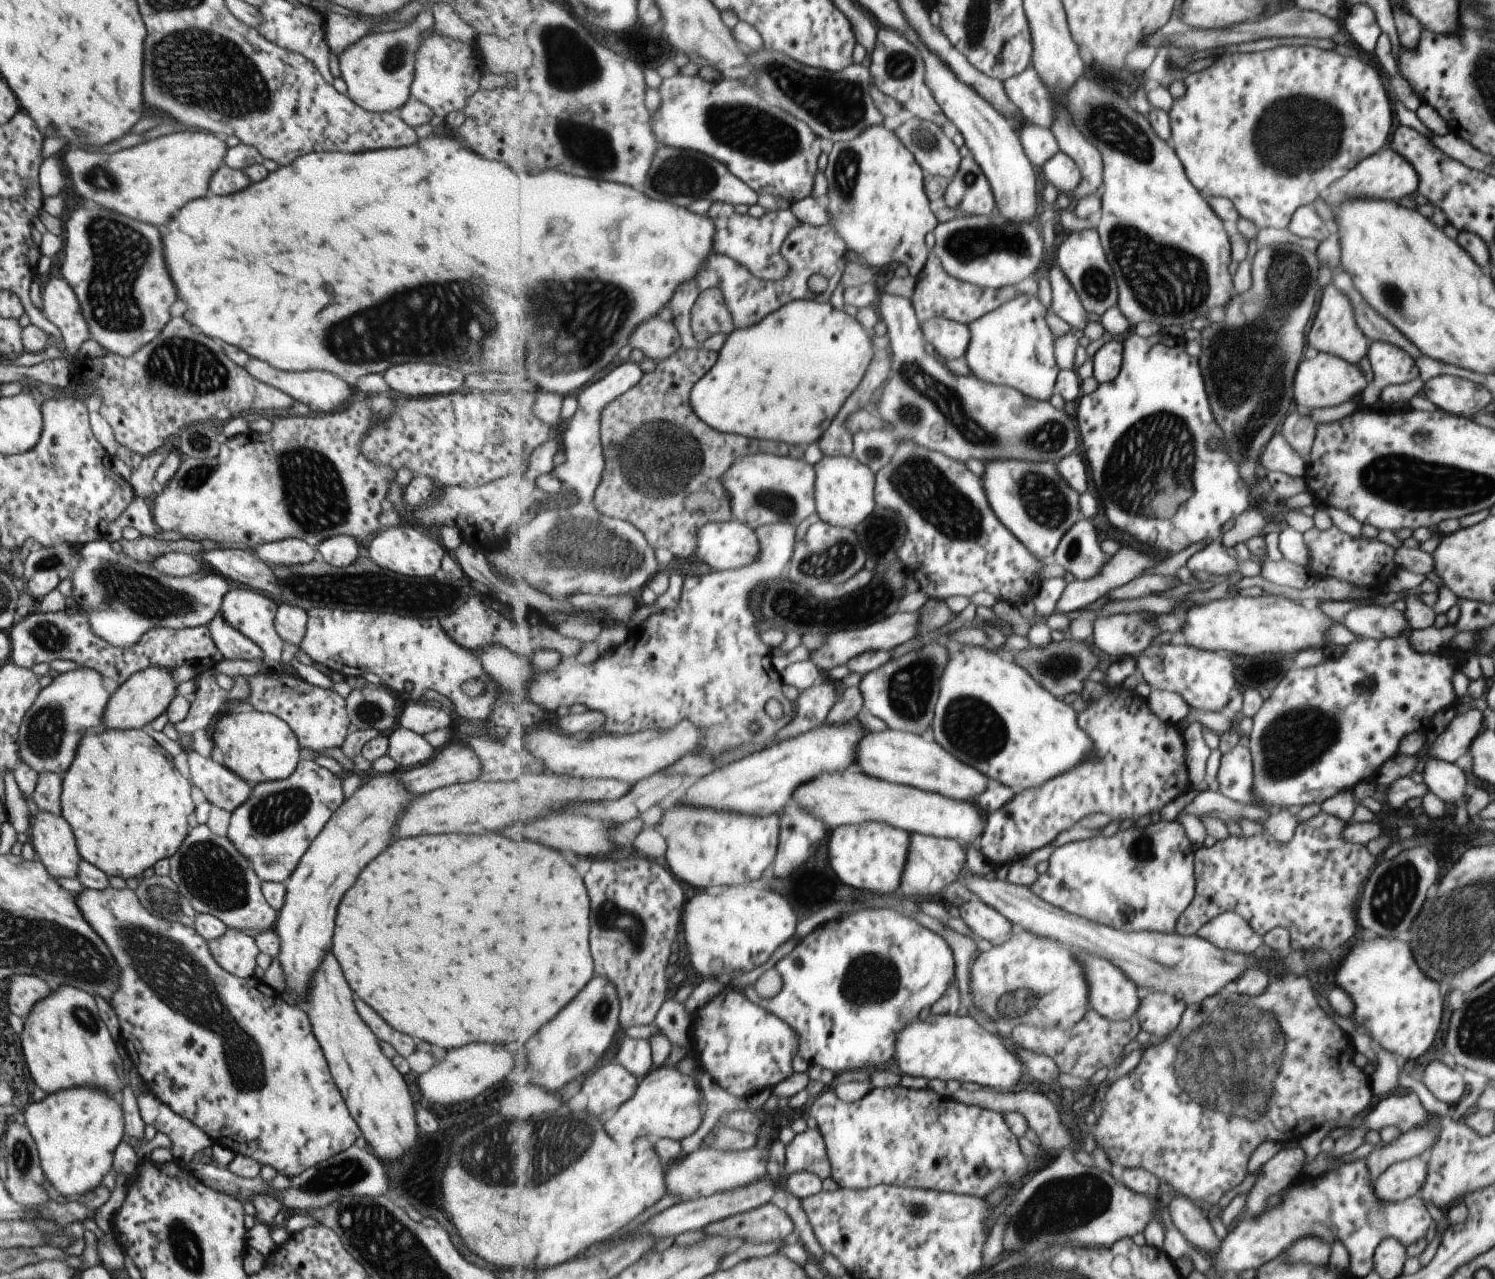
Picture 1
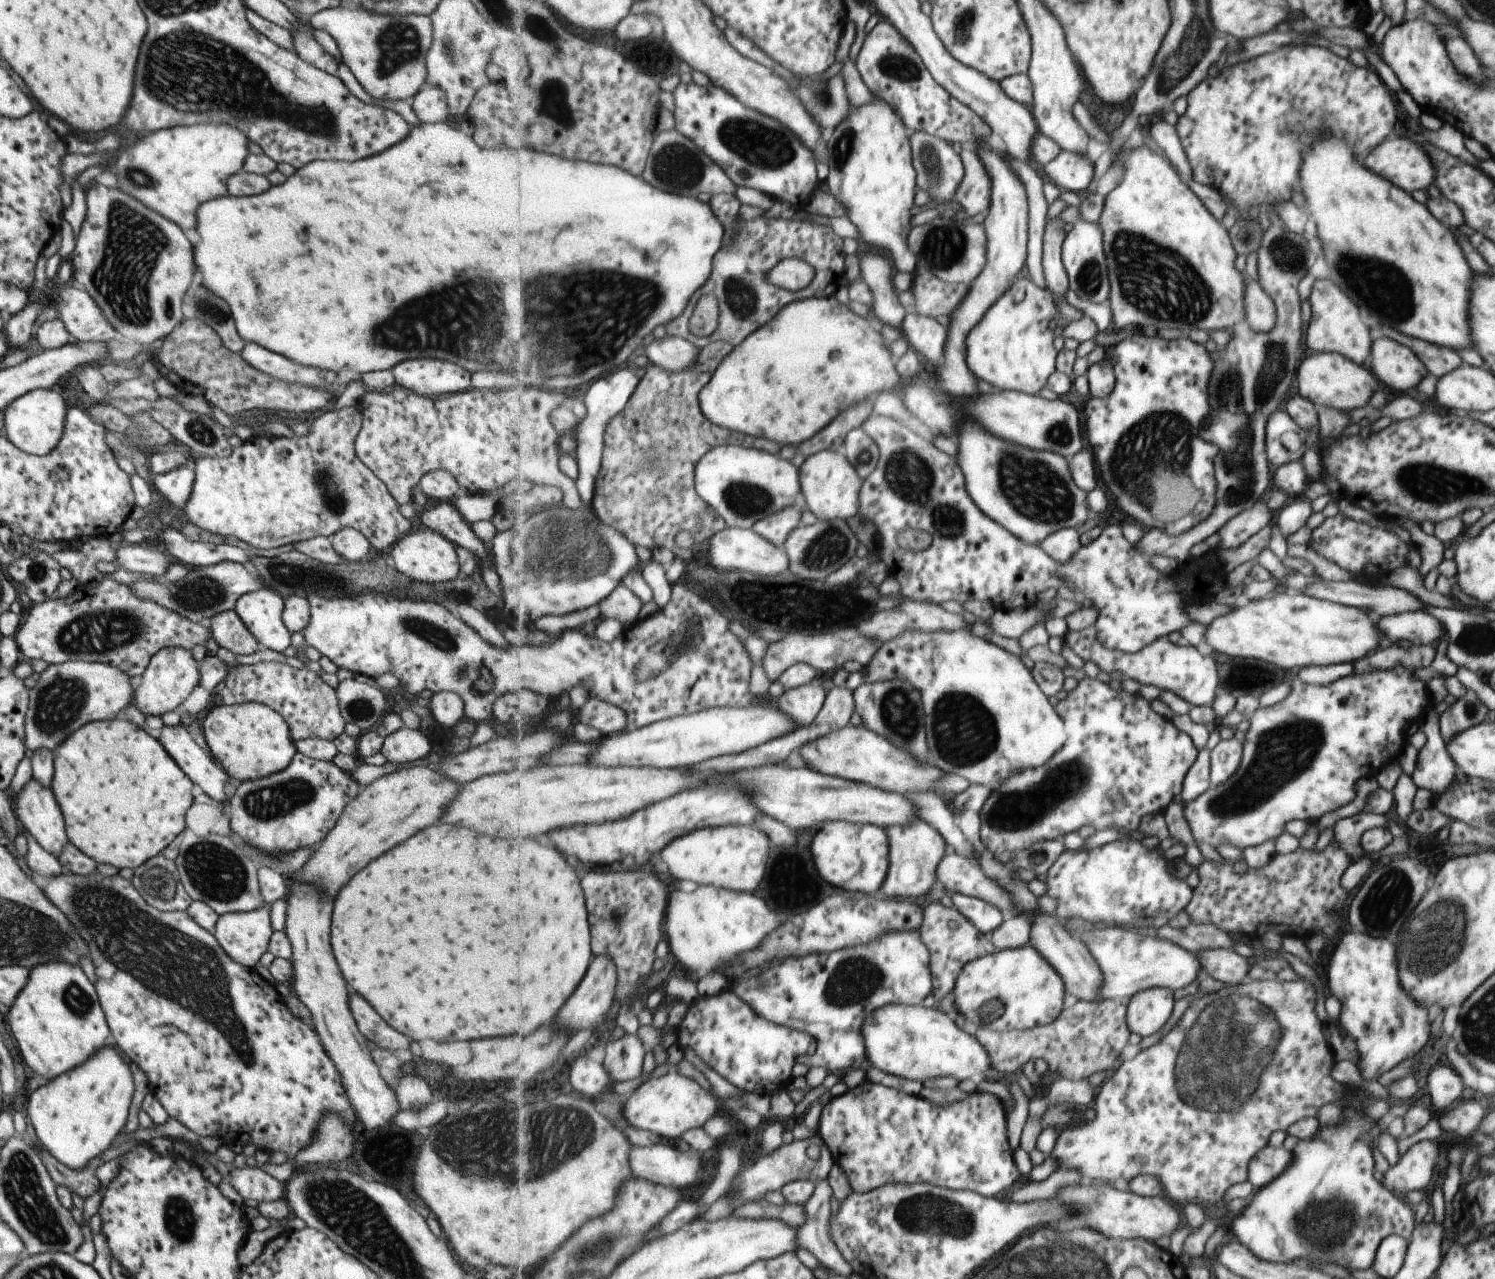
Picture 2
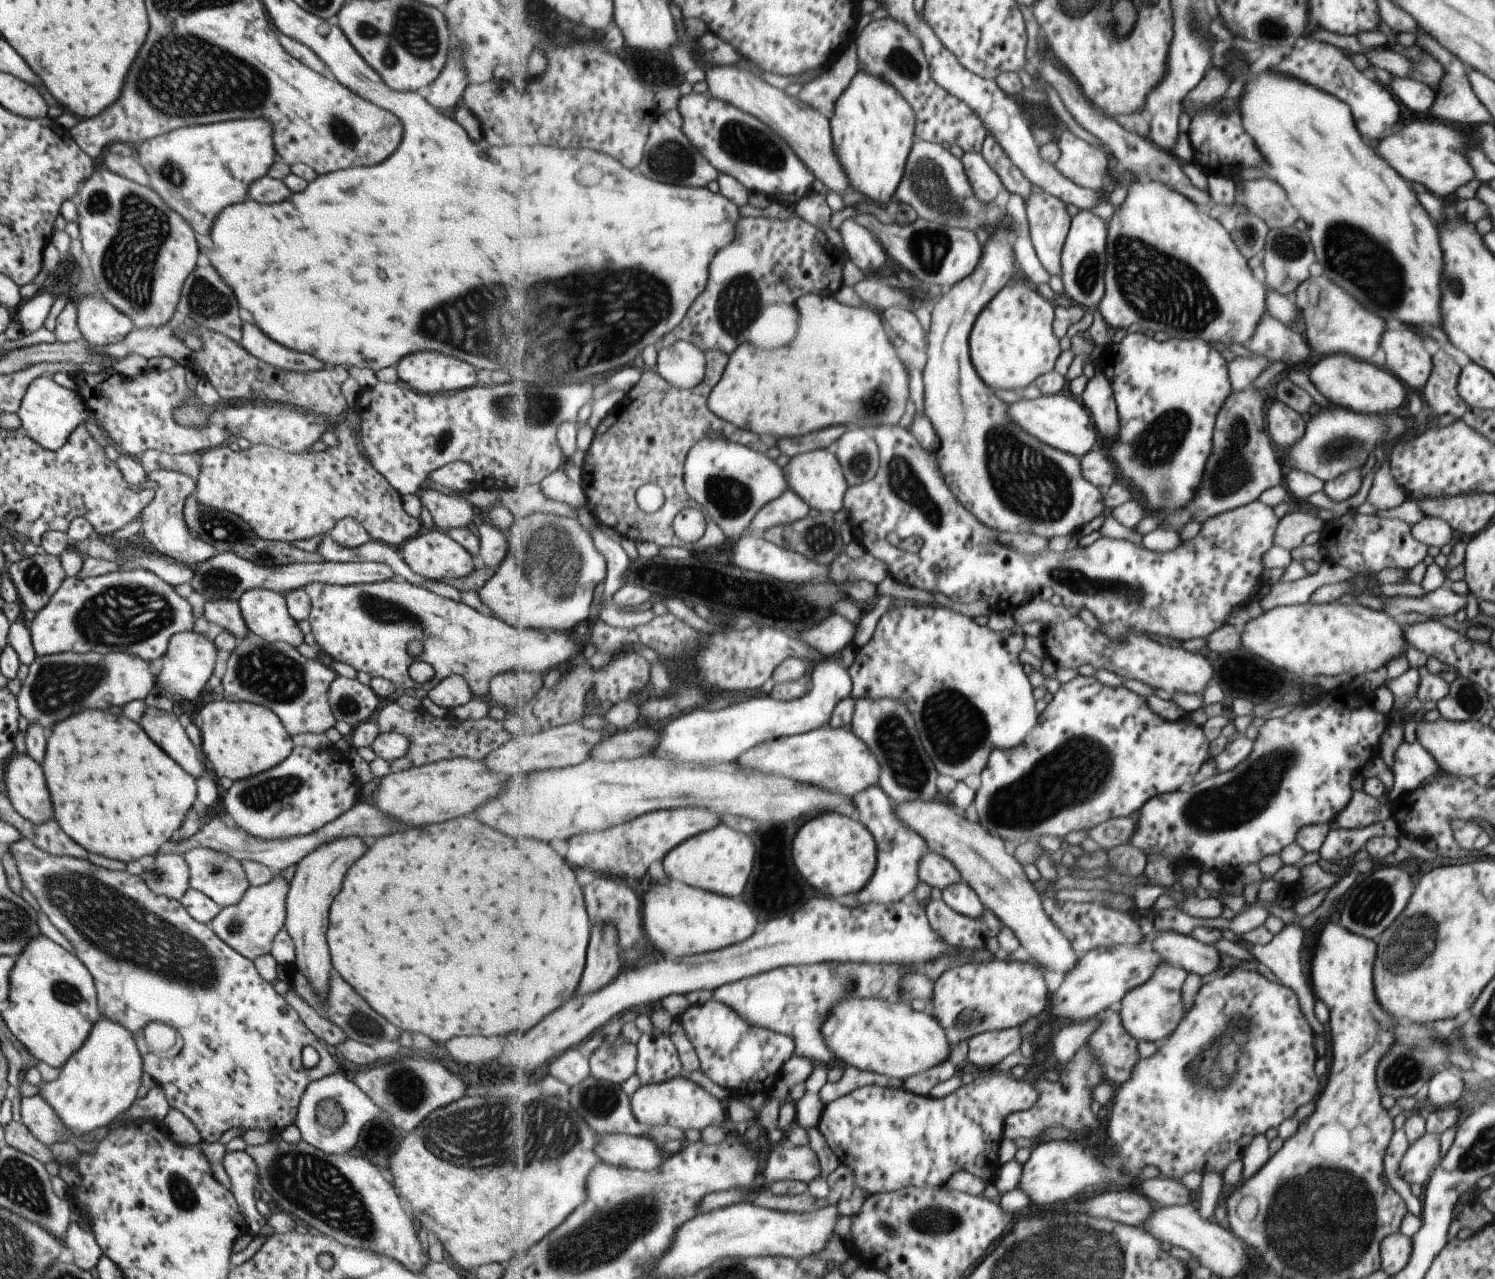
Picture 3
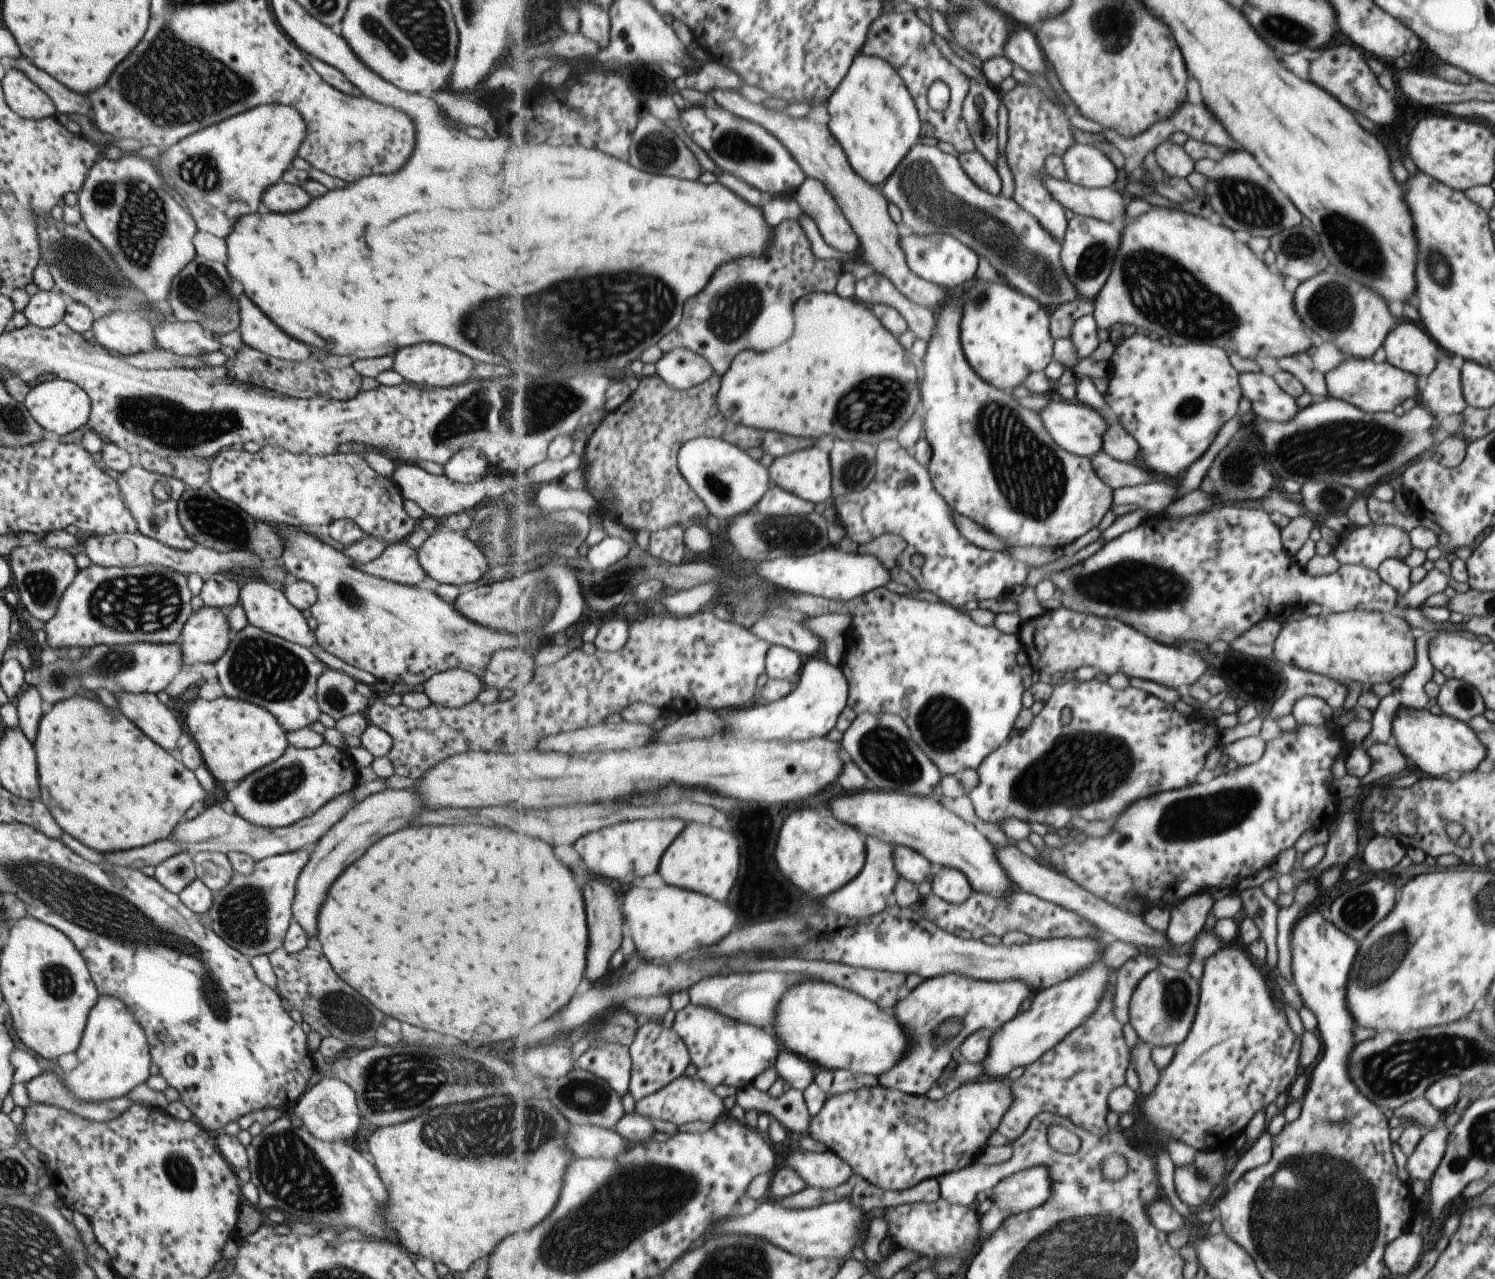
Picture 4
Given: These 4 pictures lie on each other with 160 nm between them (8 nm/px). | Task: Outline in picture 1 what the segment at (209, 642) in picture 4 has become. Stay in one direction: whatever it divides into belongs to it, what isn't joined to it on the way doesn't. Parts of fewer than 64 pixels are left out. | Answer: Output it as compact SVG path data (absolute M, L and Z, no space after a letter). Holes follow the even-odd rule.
M147 666L147 670L131 675L109 696L103 710L101 728L105 730L141 729L143 725L155 720L159 714L166 712L168 704L176 696L177 686L178 684L171 678L169 668Z

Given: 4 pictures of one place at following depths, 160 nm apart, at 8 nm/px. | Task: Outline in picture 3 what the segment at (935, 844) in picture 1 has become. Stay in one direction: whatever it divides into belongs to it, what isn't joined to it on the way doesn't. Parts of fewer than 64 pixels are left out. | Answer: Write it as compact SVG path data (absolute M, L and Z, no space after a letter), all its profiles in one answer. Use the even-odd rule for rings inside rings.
M873 785L854 794L857 802L858 820L861 821L873 834L878 842L878 865L871 880L858 892L856 898L861 905L870 903L890 905L903 900L907 894L914 892L921 880L918 870L922 856L929 851L928 842L912 828L898 818L894 810L893 800L881 788Z

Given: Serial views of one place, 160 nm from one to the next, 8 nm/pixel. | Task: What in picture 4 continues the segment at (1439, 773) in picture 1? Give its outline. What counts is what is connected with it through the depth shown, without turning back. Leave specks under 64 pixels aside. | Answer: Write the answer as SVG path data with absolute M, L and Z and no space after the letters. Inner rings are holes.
M1393 736L1388 738L1385 744L1371 744L1367 750L1367 756L1371 760L1371 768L1369 772L1360 779L1359 787L1371 784L1374 780L1379 780L1383 776L1397 776L1411 771L1411 767L1407 766L1405 757L1397 750L1393 744Z

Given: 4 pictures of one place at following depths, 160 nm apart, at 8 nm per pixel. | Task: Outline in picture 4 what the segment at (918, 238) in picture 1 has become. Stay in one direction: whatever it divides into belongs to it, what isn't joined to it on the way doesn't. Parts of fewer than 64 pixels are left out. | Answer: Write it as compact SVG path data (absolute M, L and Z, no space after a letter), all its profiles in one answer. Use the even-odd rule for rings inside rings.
M865 52L853 61L850 72L831 96L827 110L830 114L831 132L843 145L850 163L867 182L875 186L886 182L922 136L922 118L903 75L887 59L867 55Z

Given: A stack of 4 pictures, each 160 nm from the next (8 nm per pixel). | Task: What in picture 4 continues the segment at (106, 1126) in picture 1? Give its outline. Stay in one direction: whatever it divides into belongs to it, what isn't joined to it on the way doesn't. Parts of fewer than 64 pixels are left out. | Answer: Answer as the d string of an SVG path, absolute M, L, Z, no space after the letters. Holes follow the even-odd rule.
M99 995L87 1013L86 1023L75 1050L77 1066L66 1072L64 1085L84 1103L123 1097L136 1084L149 1076L150 1054L146 1034L128 1011L127 1005L115 995Z

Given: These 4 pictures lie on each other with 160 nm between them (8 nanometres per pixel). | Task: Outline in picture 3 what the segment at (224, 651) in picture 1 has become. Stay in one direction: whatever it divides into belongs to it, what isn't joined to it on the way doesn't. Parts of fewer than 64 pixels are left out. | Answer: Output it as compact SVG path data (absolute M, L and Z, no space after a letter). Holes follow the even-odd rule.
M209 599L204 602L203 615L207 622L215 622L227 630L227 636L238 639L245 630L238 602L235 599Z

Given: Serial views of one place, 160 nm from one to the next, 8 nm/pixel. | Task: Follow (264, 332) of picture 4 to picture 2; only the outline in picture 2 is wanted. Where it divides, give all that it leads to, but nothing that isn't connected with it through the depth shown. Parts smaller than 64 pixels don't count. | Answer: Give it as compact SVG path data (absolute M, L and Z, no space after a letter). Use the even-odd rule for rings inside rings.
M254 342L244 343L239 353L241 358L253 368L283 382L327 389L335 378L333 371L316 369L293 362L283 355L271 352Z

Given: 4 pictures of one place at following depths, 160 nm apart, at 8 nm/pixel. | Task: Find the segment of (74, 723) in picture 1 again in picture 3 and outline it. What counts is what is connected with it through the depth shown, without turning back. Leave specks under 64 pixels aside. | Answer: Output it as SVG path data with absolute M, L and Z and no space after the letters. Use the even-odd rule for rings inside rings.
M95 651L62 652L35 656L15 697L19 714L28 720L28 724L41 725L47 733L55 721L70 717L71 713L81 709L107 710L110 706L120 707L132 700L143 700L148 694L155 692L155 686L156 676L149 670L149 663L135 655L130 655L127 651L111 651L107 654L99 654Z

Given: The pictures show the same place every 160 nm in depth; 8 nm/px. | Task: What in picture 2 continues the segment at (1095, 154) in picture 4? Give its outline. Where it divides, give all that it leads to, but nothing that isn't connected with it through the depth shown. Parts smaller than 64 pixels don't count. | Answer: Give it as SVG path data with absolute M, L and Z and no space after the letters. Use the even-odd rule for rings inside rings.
M1062 149L1059 156L1045 165L1044 172L1050 182L1061 190L1085 192L1095 174L1095 166L1085 153Z

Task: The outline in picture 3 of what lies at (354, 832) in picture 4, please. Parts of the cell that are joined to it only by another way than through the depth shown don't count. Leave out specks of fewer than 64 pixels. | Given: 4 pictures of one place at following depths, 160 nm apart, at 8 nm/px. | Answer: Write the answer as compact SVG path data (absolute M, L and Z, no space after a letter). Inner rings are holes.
M345 835L325 841L299 859L293 876L288 882L284 902L284 929L294 944L294 962L292 965L307 977L312 989L320 997L327 994L328 978L332 969L326 943L328 908L332 898L341 888L343 874L367 850L368 844L369 841L357 835Z

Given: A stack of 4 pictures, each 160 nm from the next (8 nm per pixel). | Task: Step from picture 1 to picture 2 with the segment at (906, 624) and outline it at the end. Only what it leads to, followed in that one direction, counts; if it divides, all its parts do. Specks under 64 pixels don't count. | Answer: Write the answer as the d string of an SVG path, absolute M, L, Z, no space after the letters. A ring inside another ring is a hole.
M833 632L809 636L803 636L803 634L784 634L778 641L769 644L762 658L762 666L767 678L771 682L779 681L782 674L797 663L811 665L817 670L823 670L823 672L833 672L833 670L838 671L842 669L845 666L845 662L849 662L849 660L855 660L861 665L866 666L873 658L873 655L878 653L881 645L881 643L876 643L873 639L861 634L851 640L843 640L843 638L839 638Z

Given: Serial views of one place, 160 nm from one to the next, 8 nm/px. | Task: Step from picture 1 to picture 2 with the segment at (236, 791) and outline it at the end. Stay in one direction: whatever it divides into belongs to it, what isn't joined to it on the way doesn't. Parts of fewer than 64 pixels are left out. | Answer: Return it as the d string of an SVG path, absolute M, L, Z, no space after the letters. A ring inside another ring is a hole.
M181 723L163 725L157 734L163 750L187 775L193 786L197 785L211 800L225 802L223 784L227 780L226 772L213 761L206 748L195 744L185 726Z

